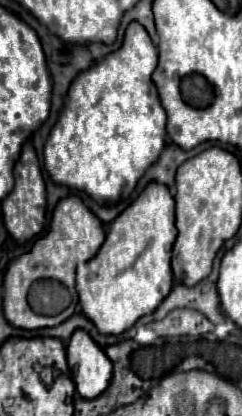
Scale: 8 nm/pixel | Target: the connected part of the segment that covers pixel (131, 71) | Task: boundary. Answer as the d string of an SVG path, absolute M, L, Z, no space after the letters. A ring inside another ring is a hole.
M131 22L121 50L73 80L65 108L43 150L45 170L55 184L83 190L97 204L115 204L123 186L135 186L147 168L159 160L165 148L167 114L151 80L155 66L157 48L145 28Z

